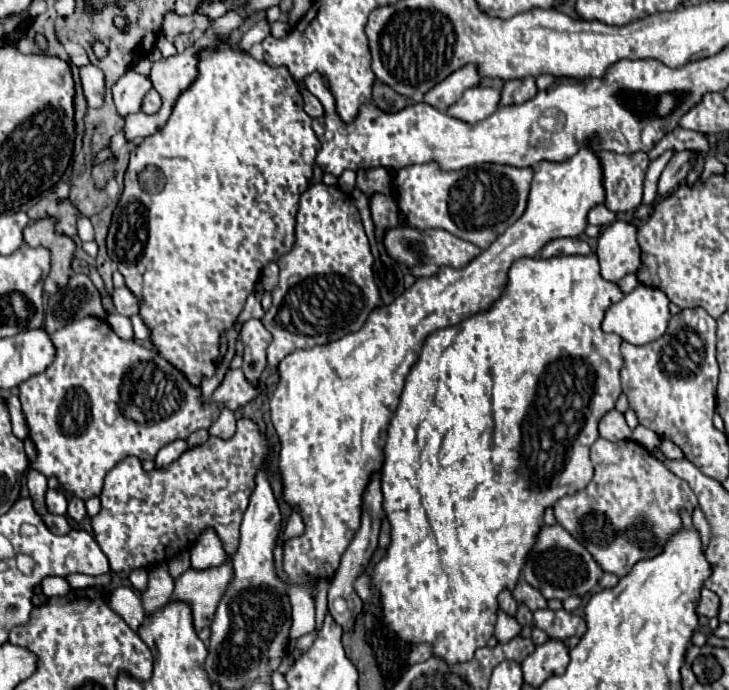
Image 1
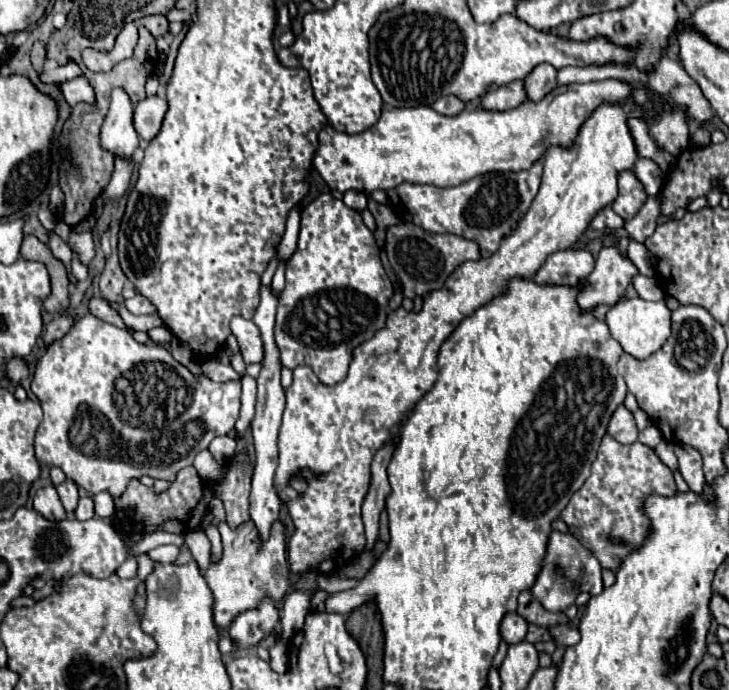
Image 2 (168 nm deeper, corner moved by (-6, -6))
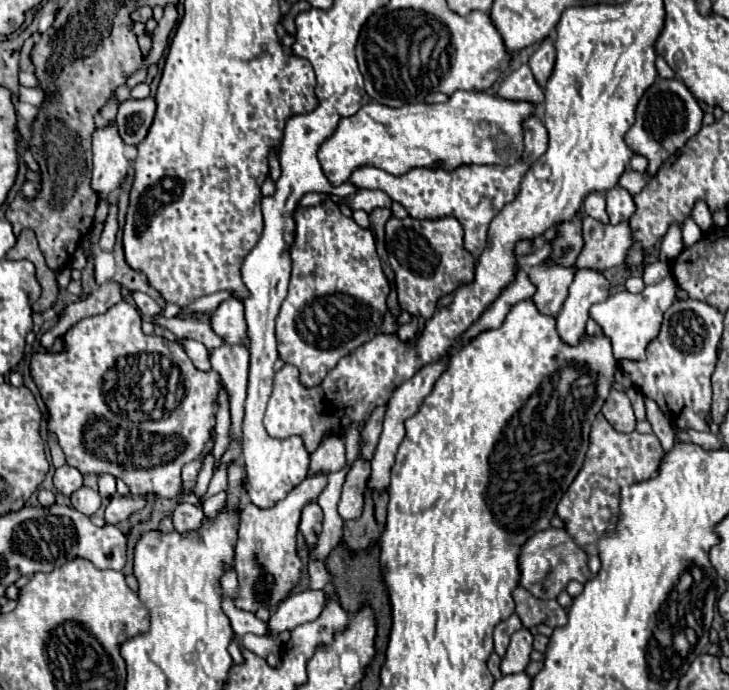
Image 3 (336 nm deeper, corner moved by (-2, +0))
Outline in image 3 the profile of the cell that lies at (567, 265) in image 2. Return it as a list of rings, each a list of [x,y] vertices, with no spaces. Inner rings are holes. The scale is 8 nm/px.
[[[542,263],[528,269],[532,283],[536,285],[536,293],[532,297],[536,309],[550,317],[556,317],[568,297],[568,287],[574,279],[574,267],[564,269],[558,265]]]

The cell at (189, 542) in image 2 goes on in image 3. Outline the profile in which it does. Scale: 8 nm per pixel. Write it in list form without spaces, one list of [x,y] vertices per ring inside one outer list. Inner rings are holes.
[[[218,493],[218,495],[210,497],[208,501],[204,501],[204,513],[206,513],[206,517],[216,517],[218,515],[218,511],[224,505],[224,497],[226,497],[226,493]]]

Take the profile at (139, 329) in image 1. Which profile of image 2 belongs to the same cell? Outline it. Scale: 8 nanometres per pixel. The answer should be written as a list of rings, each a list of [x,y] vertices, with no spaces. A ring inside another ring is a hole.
[[[162,325],[160,327],[152,327],[146,333],[148,333],[150,341],[156,343],[156,345],[168,345],[172,341],[172,333],[166,327],[162,327]]]

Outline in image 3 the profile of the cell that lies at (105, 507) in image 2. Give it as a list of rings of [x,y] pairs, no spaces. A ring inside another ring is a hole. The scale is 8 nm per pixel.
[[[100,475],[98,477],[98,487],[102,497],[112,497],[116,493],[116,477],[114,475]]]

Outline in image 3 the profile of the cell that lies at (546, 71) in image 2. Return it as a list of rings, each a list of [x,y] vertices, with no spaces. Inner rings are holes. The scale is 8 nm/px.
[[[546,37],[540,47],[534,51],[534,55],[530,57],[528,65],[536,77],[536,81],[544,87],[548,77],[552,75],[552,69],[554,69],[554,59],[556,59],[556,49],[554,49],[554,41],[552,37]]]

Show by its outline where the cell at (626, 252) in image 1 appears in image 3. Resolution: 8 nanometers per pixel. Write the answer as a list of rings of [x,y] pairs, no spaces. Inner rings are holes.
[[[582,269],[574,275],[570,285],[570,295],[564,301],[560,315],[556,317],[558,335],[566,345],[578,345],[586,331],[588,309],[594,303],[602,303],[608,299],[610,283],[602,273],[592,269]]]

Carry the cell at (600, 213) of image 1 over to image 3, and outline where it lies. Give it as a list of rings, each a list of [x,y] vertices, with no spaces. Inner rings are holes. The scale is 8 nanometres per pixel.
[[[590,193],[586,199],[584,199],[584,213],[590,215],[592,219],[600,221],[600,223],[608,223],[608,213],[606,213],[606,201],[604,201],[604,193]]]

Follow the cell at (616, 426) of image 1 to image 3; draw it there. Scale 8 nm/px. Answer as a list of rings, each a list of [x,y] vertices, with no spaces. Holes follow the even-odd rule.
[[[612,389],[602,407],[602,413],[610,421],[610,425],[620,433],[632,433],[636,427],[636,417],[634,417],[630,399],[624,391]]]

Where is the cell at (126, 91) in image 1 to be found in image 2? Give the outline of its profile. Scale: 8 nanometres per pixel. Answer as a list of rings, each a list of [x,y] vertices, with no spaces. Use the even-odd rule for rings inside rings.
[[[116,87],[112,91],[112,103],[110,111],[106,115],[106,121],[102,125],[102,147],[114,155],[132,157],[136,147],[140,145],[138,133],[134,131],[134,103],[122,87]]]

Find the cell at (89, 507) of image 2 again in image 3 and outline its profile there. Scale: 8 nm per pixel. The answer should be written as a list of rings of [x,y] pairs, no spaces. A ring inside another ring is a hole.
[[[80,487],[70,495],[70,499],[72,499],[72,507],[88,517],[100,509],[100,495],[90,487]]]

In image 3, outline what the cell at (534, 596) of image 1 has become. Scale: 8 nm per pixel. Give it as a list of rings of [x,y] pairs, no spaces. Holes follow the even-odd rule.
[[[516,587],[514,589],[514,601],[516,601],[516,615],[520,617],[522,625],[532,629],[540,623],[548,627],[560,627],[566,623],[566,611],[558,605],[556,599],[552,601],[542,601],[536,599],[530,591]]]

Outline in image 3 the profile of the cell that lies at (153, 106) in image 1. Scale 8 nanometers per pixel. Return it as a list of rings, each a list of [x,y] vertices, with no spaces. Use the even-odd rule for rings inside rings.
[[[152,97],[142,99],[142,101],[128,99],[120,103],[116,125],[118,125],[118,133],[122,141],[126,145],[138,145],[148,133],[154,113],[156,113],[156,101]]]

